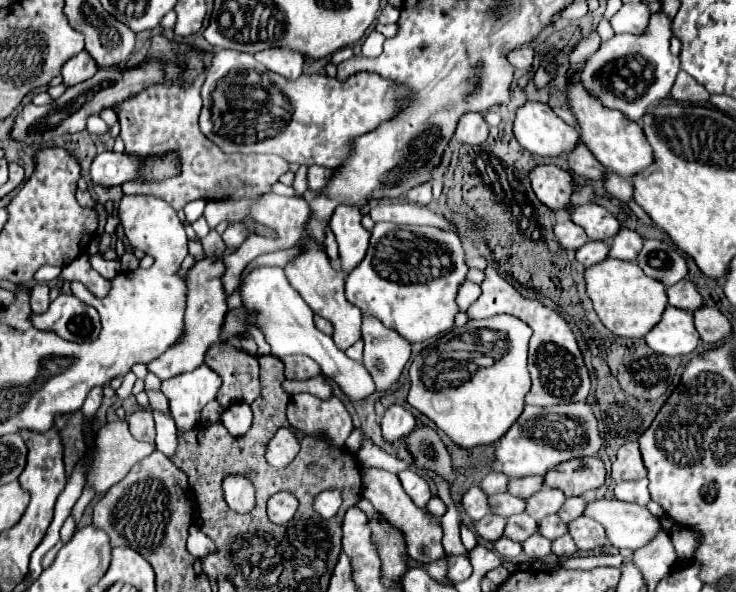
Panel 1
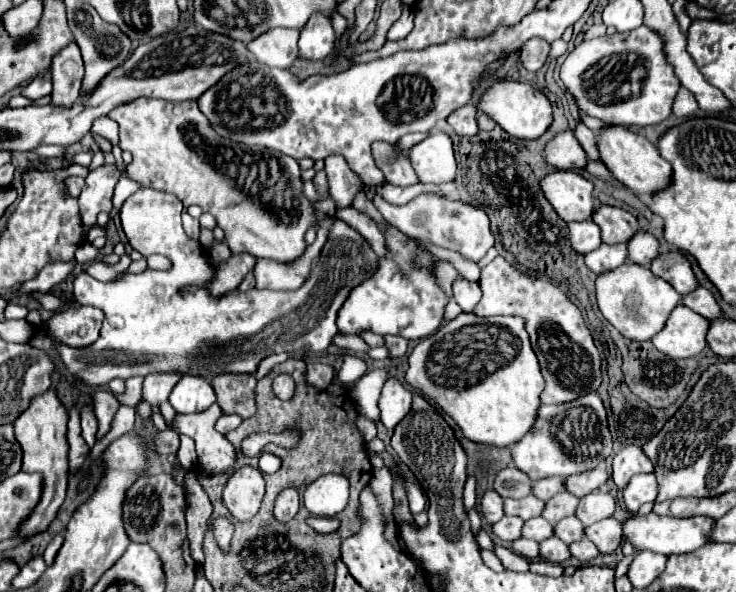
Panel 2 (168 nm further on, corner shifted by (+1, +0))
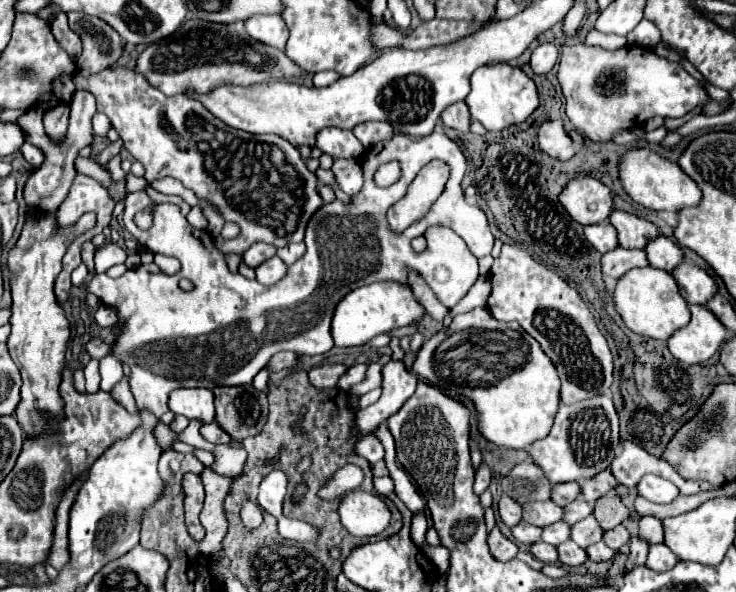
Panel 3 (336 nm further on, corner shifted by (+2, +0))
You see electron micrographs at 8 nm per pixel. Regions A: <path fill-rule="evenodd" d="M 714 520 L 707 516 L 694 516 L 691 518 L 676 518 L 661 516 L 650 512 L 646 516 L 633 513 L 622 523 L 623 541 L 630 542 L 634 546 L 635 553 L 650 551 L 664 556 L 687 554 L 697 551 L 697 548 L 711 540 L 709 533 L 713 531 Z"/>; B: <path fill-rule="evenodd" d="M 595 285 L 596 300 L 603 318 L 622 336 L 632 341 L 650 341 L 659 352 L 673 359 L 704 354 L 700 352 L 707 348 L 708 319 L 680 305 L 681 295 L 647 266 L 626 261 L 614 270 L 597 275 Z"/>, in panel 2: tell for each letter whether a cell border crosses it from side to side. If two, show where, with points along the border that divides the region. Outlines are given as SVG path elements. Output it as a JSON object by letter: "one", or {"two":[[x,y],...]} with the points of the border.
{"A":"one","B":{"two":[[679,303],[673,308],[661,330],[648,340]]}}

